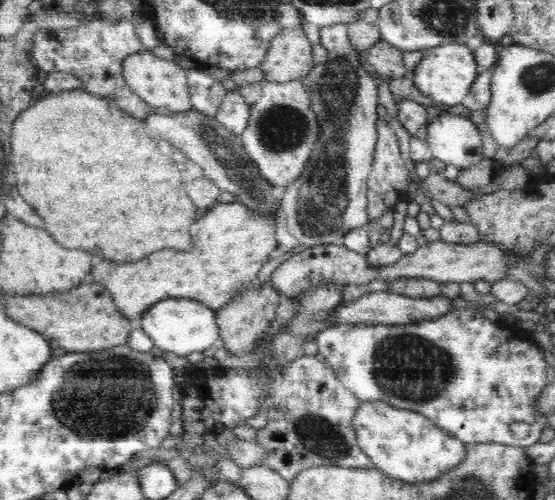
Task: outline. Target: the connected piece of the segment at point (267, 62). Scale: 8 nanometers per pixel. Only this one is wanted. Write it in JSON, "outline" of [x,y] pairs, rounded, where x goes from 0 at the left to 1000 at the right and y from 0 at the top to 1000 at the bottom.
{"outline":[[[546,56],[512,58],[501,66],[468,130],[476,158],[495,166],[548,158],[566,132],[564,88]]]}

